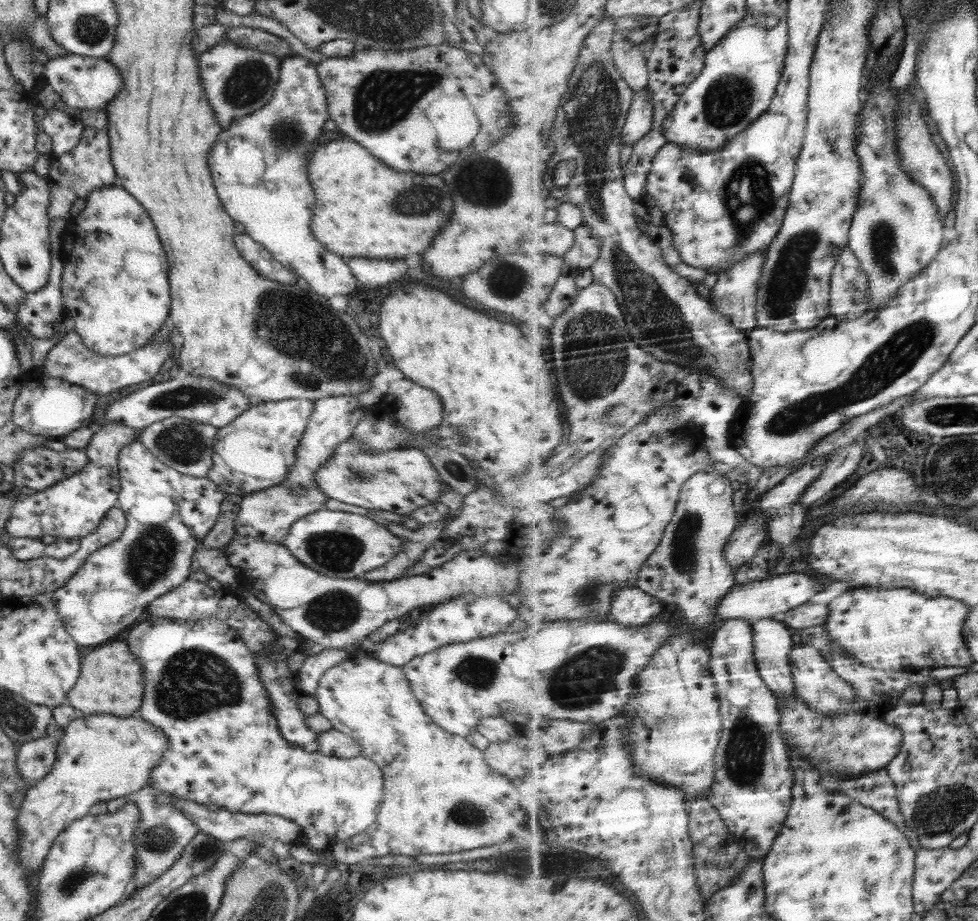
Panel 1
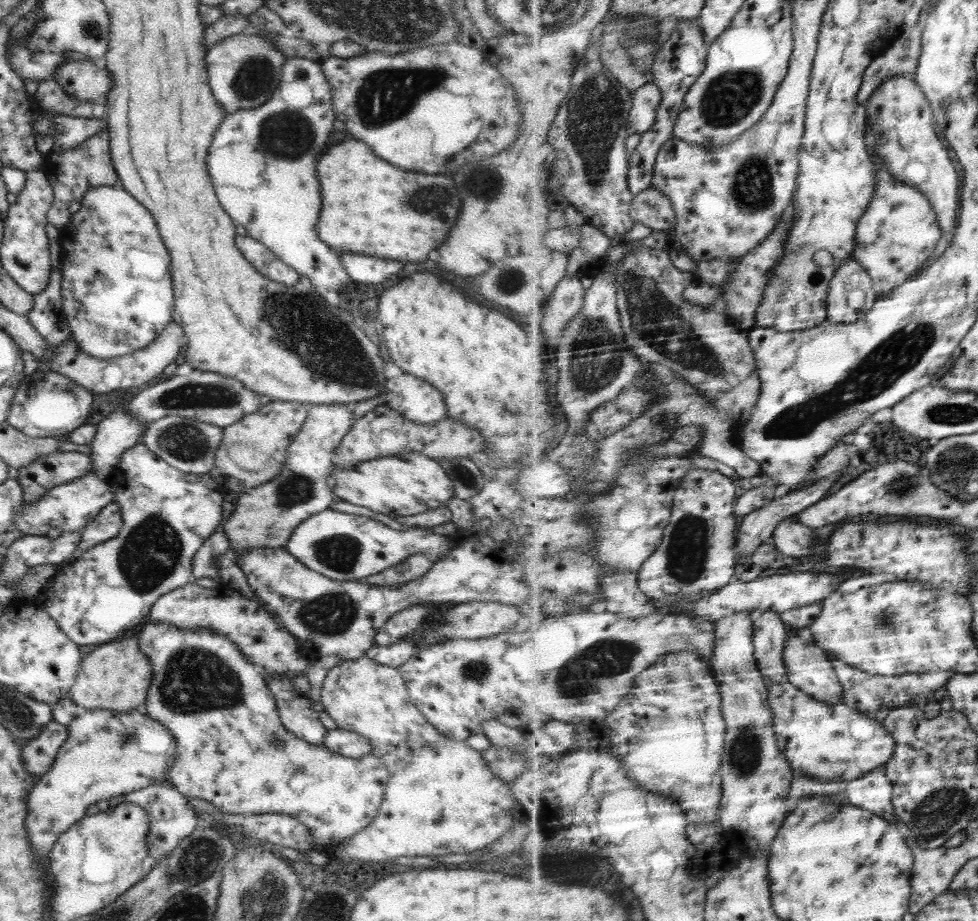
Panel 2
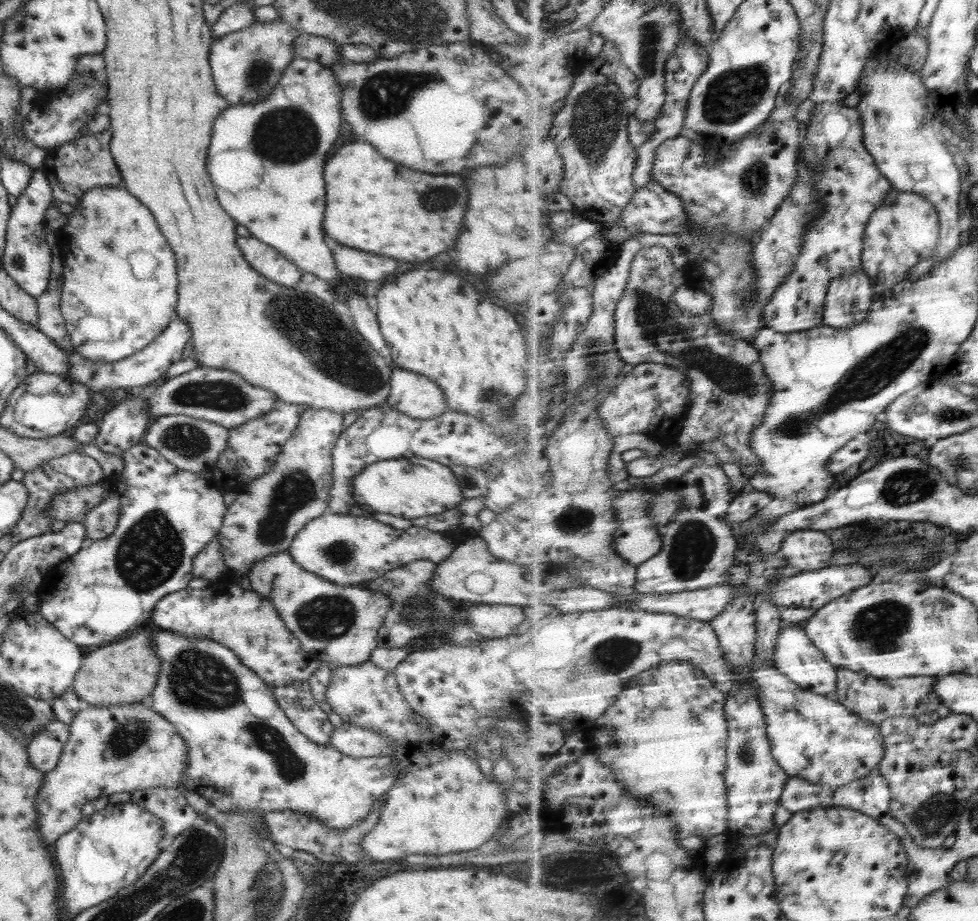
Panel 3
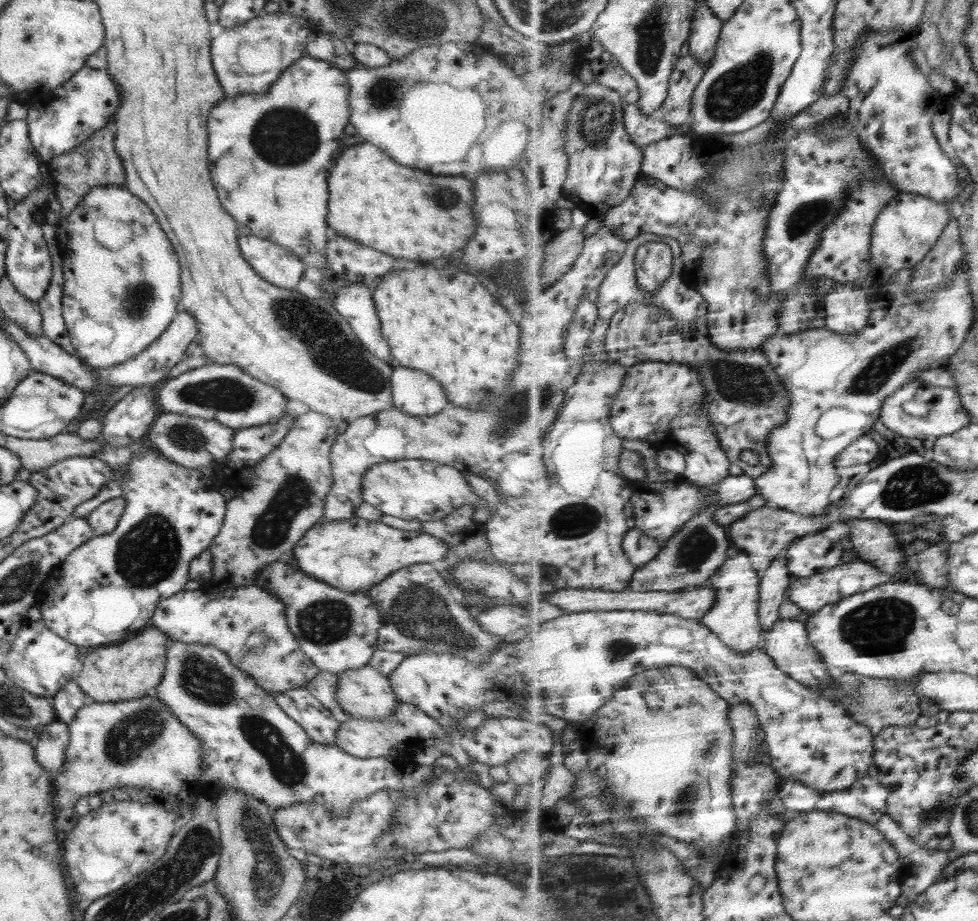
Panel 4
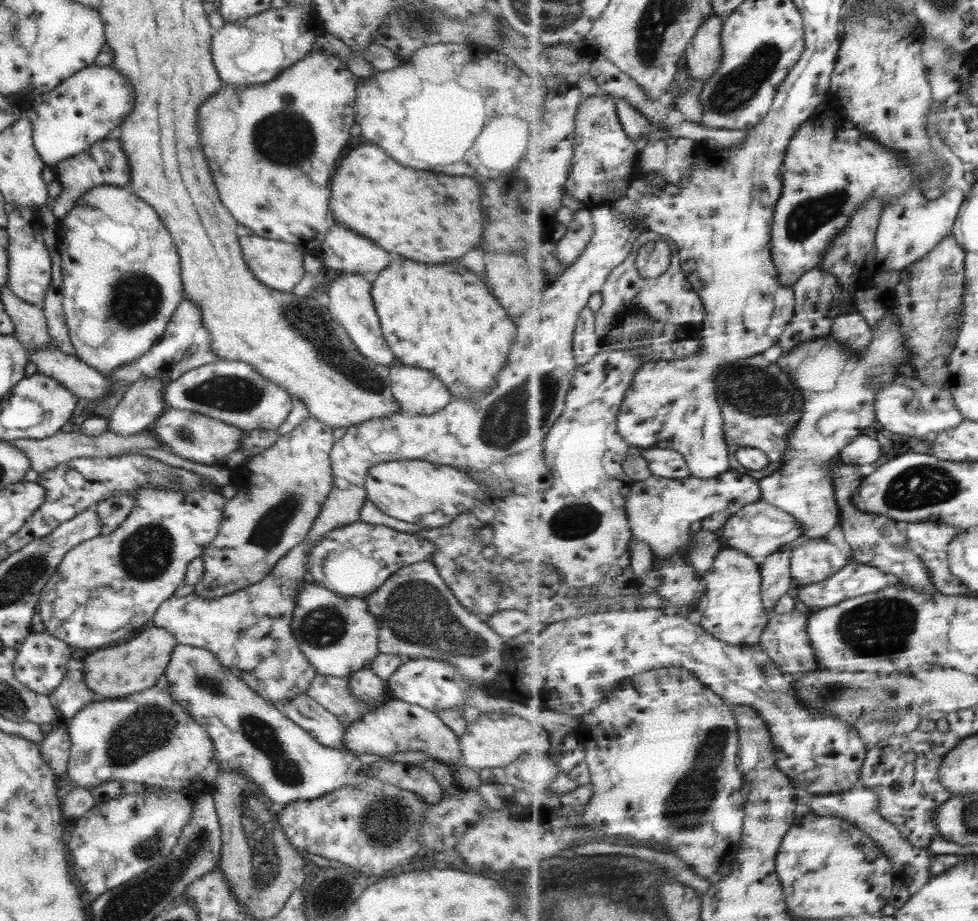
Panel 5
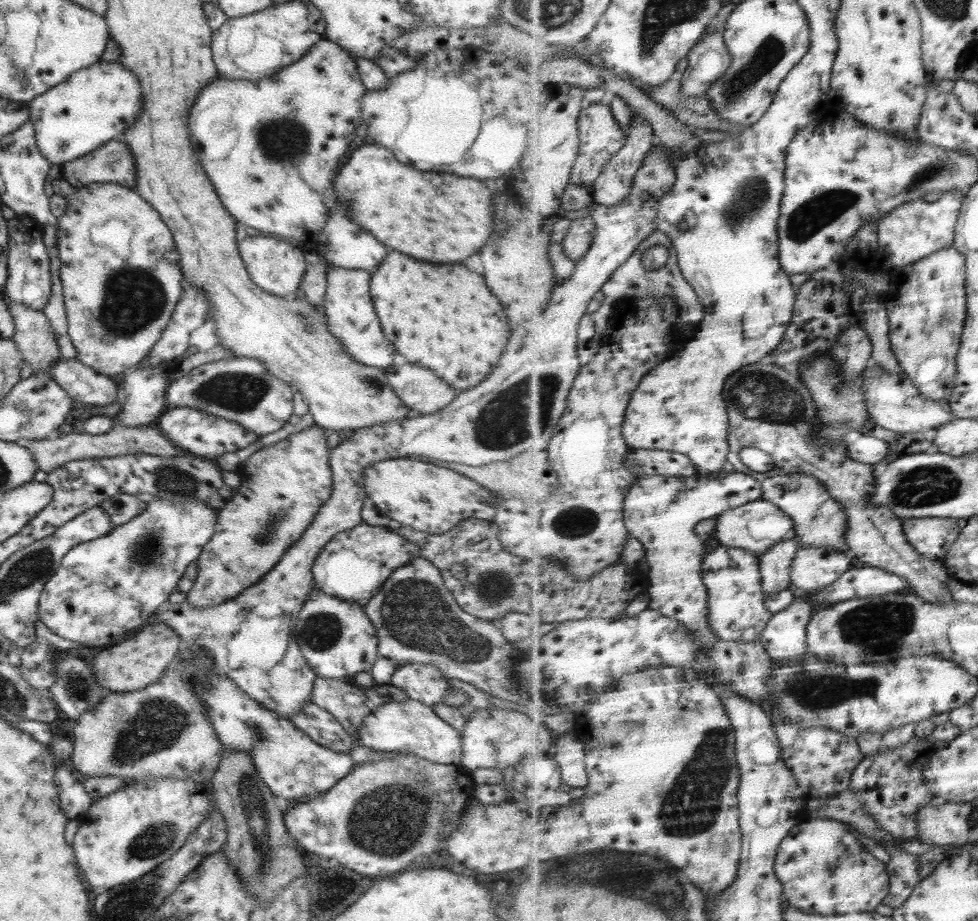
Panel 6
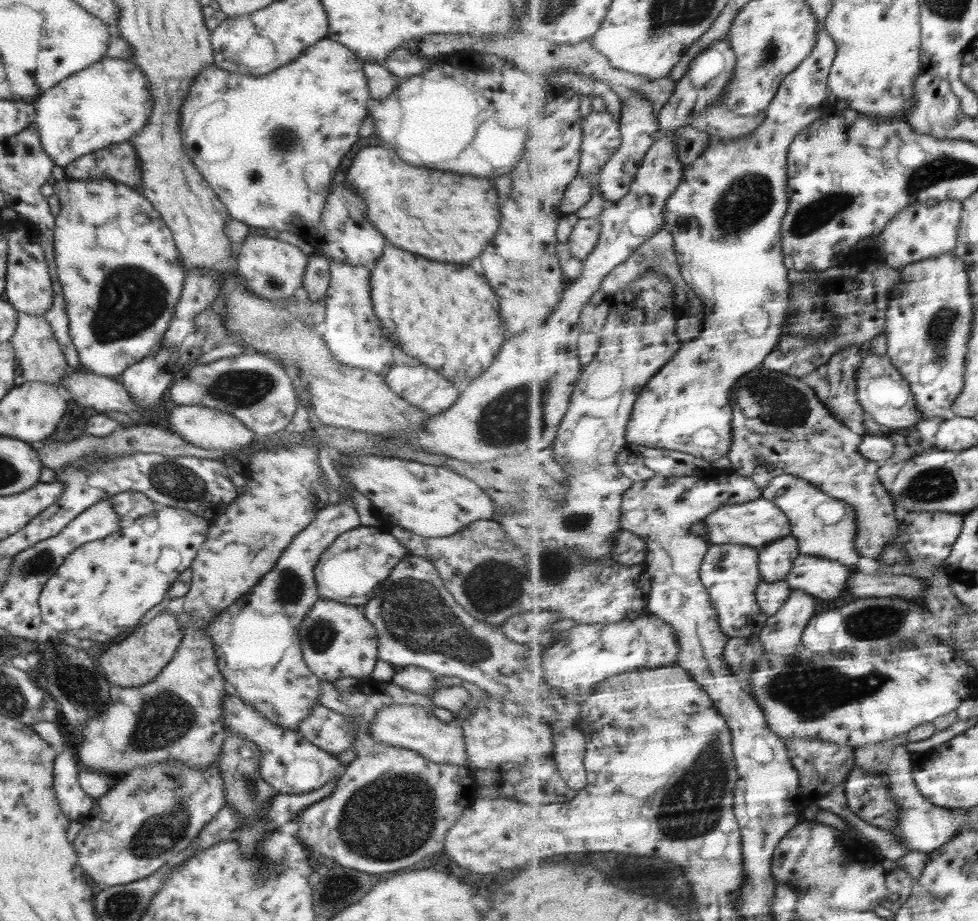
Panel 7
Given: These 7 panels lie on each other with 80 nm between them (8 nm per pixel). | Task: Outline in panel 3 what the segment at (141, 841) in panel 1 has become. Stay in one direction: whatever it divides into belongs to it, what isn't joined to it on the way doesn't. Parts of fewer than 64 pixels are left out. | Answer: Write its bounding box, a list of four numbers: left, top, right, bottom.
[107,788,200,846]

